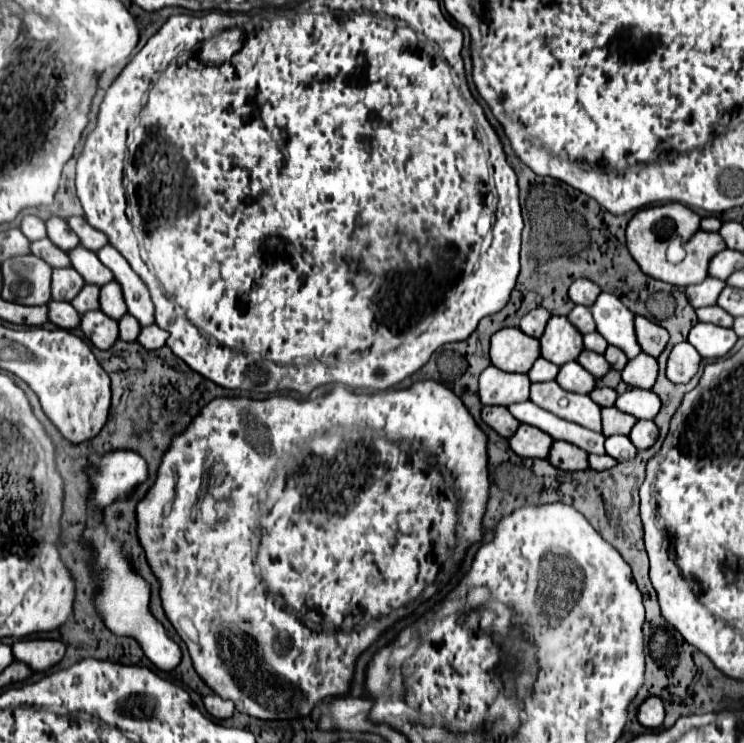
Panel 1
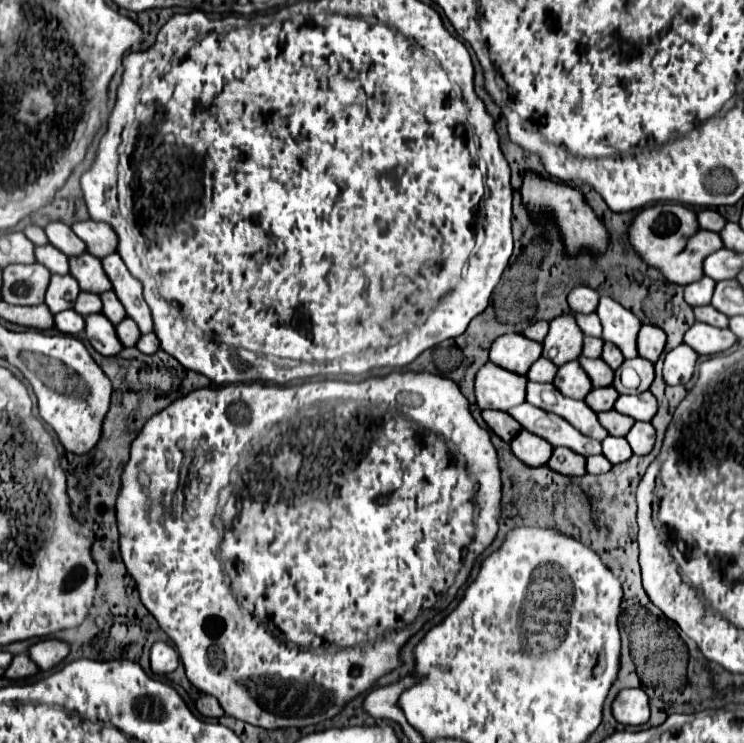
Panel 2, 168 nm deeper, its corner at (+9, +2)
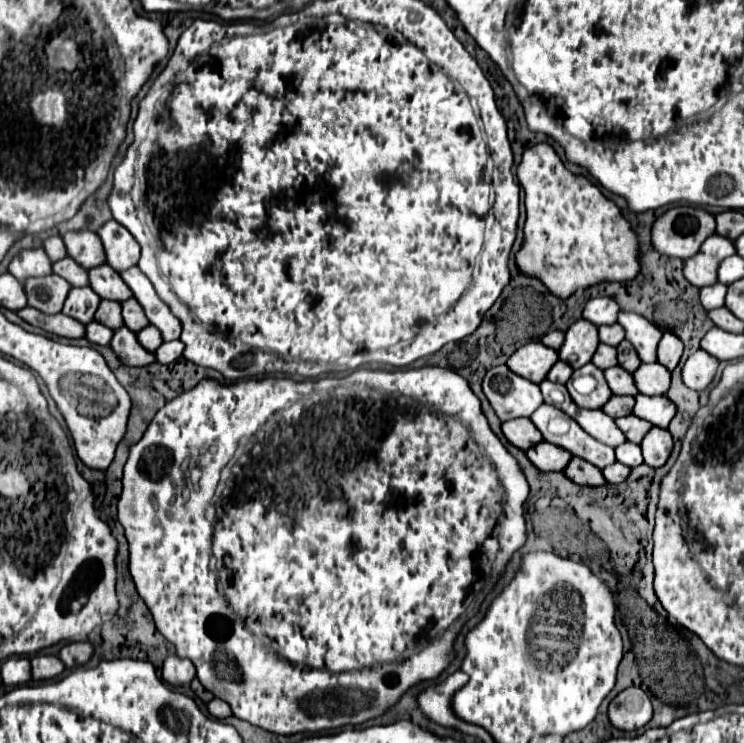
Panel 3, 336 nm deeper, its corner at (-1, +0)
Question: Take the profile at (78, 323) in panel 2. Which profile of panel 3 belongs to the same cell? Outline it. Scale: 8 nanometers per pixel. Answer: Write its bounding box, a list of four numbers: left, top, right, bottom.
[86,321,114,345]

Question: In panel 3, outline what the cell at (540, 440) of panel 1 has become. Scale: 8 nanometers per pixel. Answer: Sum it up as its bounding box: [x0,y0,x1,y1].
[526,441,572,473]

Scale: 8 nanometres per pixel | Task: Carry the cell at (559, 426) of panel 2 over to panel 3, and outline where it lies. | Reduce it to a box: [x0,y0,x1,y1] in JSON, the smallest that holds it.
[530,403,616,469]

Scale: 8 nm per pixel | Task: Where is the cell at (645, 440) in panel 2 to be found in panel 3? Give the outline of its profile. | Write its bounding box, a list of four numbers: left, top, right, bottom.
[640,427,674,469]

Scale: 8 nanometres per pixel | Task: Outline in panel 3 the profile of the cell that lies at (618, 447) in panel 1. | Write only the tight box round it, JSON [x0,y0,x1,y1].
[616,441,642,467]

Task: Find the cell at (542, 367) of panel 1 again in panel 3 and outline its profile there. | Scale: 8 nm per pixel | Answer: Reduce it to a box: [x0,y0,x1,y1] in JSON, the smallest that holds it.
[548,361,574,383]

